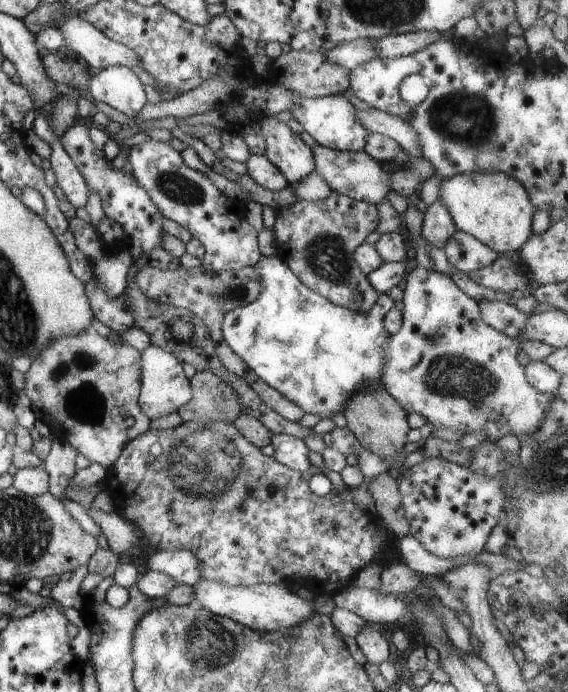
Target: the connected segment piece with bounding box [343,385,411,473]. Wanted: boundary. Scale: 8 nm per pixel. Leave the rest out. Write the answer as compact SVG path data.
M382 385L364 387L356 392L344 406L343 415L348 421L347 428L355 435L360 445L369 452L380 456L382 459L390 459L393 462L393 473L400 468L406 455L397 456L407 444L407 432L411 428L407 424L409 414L404 408L388 393Z

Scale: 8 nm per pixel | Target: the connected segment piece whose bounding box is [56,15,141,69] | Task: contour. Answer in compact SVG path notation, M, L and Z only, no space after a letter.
M78 15L63 21L56 28L66 39L65 47L81 56L88 63L88 68L104 69L111 65L123 65L133 69L141 66L140 58L134 50L104 37L100 30Z

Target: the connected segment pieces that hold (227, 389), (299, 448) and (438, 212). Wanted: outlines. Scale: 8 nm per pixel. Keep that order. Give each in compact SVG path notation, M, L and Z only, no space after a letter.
M198 370L189 382L192 399L177 411L183 422L233 424L241 414L237 393L216 374Z
M273 434L271 444L275 452L273 458L283 466L297 471L299 474L307 474L309 477L310 464L309 448L302 439L293 438L282 434Z
M437 201L432 206L427 206L423 216L422 237L430 244L443 248L444 244L457 232L451 215Z

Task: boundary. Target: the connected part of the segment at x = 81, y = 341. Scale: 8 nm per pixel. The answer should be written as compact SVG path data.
M93 328L77 336L64 336L51 341L50 345L32 359L32 366L26 372L24 393L30 399L33 412L53 432L54 438L67 443L90 463L113 466L124 446L149 430L151 419L139 408L140 352L132 346L112 346Z

